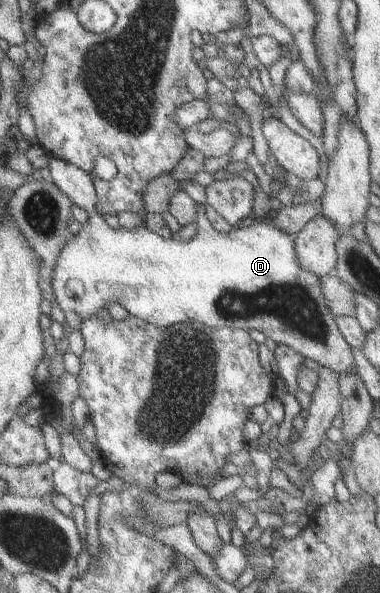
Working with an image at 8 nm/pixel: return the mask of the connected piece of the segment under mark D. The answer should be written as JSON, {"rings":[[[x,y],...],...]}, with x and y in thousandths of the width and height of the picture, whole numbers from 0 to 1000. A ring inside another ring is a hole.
{"rings":[[[129,265],[124,285],[129,300],[121,305],[134,305],[192,344],[224,347],[237,366],[197,400],[182,400],[166,410],[134,454],[132,484],[182,555],[205,555],[213,541],[253,533],[261,521],[308,508],[334,530],[421,555],[450,545],[516,545],[547,551],[674,558],[697,572],[750,582],[792,599],[792,604],[824,607],[876,627],[937,629],[921,583],[887,556],[884,535],[855,516],[839,467],[792,454],[776,433],[771,401],[745,386],[713,379],[705,369],[671,368],[650,383],[616,381],[597,393],[574,393],[542,369],[539,346],[513,342],[518,386],[513,396],[492,406],[463,398],[429,403],[376,379],[350,386],[316,381],[292,386],[242,346],[253,336],[234,292],[137,265]]]}

